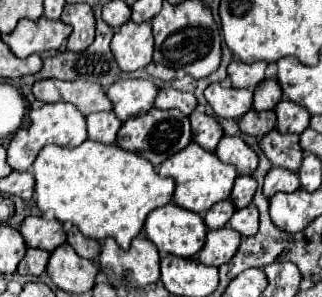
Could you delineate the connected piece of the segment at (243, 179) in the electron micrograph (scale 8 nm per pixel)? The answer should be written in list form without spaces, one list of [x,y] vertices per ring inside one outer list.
[[[237,176],[229,200],[233,202],[235,208],[245,208],[251,204],[255,188],[257,188],[257,182],[253,180],[253,176]]]

